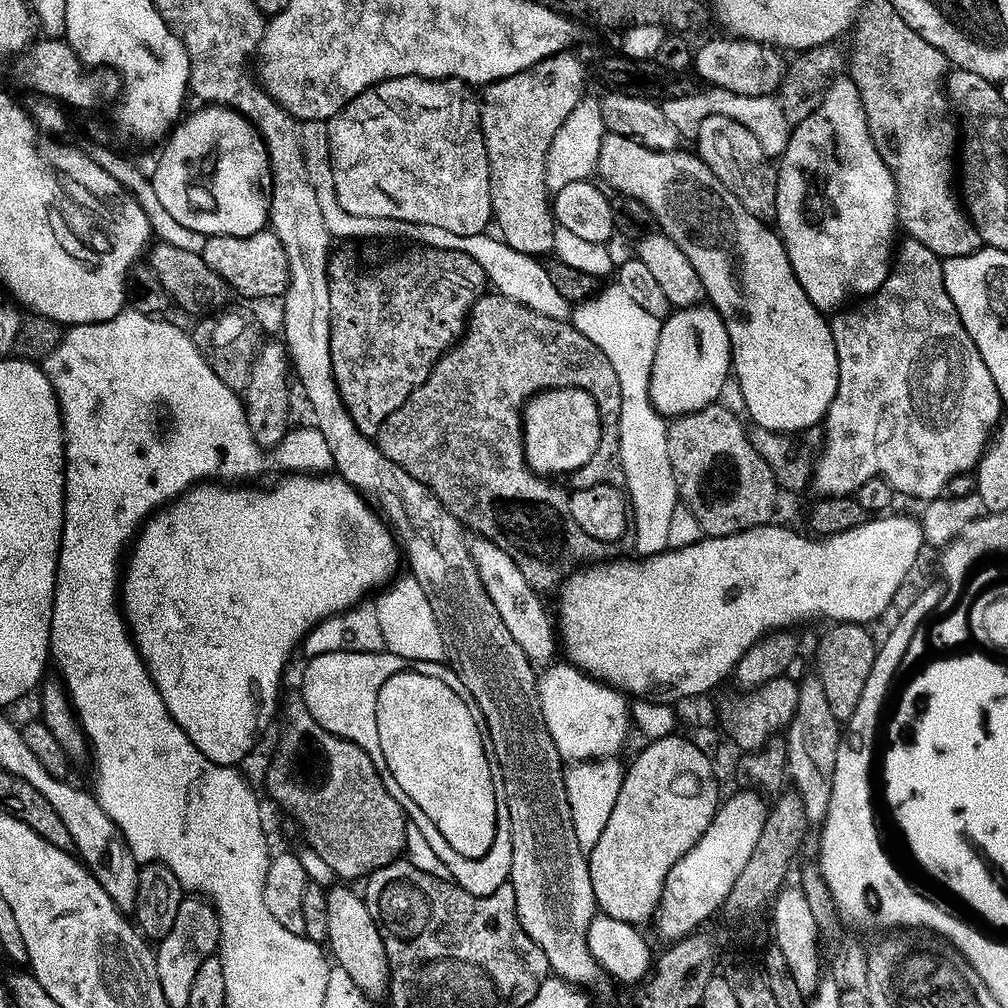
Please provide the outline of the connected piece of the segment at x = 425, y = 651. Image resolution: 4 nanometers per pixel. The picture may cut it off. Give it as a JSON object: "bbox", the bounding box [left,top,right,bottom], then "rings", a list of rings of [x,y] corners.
{"bbox":[375,574,446,662],"rings":[[[410,574],[402,576],[393,579],[390,587],[379,593],[380,600],[375,601],[378,622],[382,625],[384,647],[387,651],[413,662],[417,660],[443,661],[446,649],[440,627],[434,618],[434,610],[430,610],[430,602],[426,598],[422,586],[418,586],[416,579]]]}

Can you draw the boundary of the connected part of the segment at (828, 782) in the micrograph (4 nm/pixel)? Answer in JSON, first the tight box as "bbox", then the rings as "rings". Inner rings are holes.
{"bbox":[786,678,841,821],"rings":[[[817,678],[799,681],[797,710],[786,727],[788,742],[787,775],[792,776],[795,791],[800,793],[809,821],[823,821],[832,797],[832,775],[836,765],[836,747],[840,744],[841,725],[831,713],[823,682]]]}

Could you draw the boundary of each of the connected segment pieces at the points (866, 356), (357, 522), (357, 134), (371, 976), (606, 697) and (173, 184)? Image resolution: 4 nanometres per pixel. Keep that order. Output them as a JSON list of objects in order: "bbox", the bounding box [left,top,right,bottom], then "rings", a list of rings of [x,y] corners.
[{"bbox":[811,238,1002,502],"rings":[[[911,238],[905,239],[905,244],[895,249],[894,259],[886,282],[877,292],[861,299],[857,308],[845,307],[831,317],[832,341],[838,358],[838,386],[834,398],[828,407],[828,415],[822,421],[824,428],[824,449],[820,457],[814,462],[814,471],[811,473],[811,483],[815,486],[821,497],[851,496],[867,479],[872,476],[882,476],[888,481],[897,493],[905,492],[908,496],[917,496],[920,502],[936,499],[945,491],[950,478],[971,473],[980,462],[985,448],[990,443],[990,437],[995,433],[1002,419],[1002,405],[1000,395],[994,386],[994,378],[990,378],[990,370],[986,370],[986,362],[982,362],[982,354],[978,354],[978,346],[966,334],[962,326],[962,318],[958,318],[958,310],[954,310],[954,302],[950,302],[950,294],[946,294],[944,285],[944,269],[941,257],[934,255],[922,242]]]},{"bbox":[122,474,402,766],"rings":[[[288,474],[283,478],[285,478],[285,480],[282,481],[273,492],[259,492],[256,488],[236,488],[240,486],[223,486],[212,482],[201,482],[189,488],[183,496],[173,500],[171,504],[159,509],[159,511],[143,525],[142,531],[135,537],[134,543],[127,553],[126,563],[122,568],[122,611],[132,642],[136,645],[137,651],[140,652],[141,658],[144,659],[144,666],[148,669],[148,673],[152,675],[154,686],[158,690],[158,694],[162,698],[166,710],[174,718],[174,722],[186,733],[186,735],[188,735],[190,742],[194,742],[196,749],[216,764],[227,764],[229,766],[239,765],[239,760],[255,746],[256,735],[259,734],[260,728],[266,727],[267,724],[271,722],[272,715],[274,715],[275,712],[277,715],[278,700],[276,704],[276,695],[280,692],[280,679],[284,676],[284,663],[287,662],[288,655],[290,655],[295,648],[297,651],[298,645],[303,641],[304,637],[308,635],[308,629],[314,627],[316,624],[321,624],[326,617],[333,616],[335,612],[344,612],[347,608],[356,607],[357,604],[361,603],[361,601],[367,597],[364,595],[366,595],[371,588],[376,588],[375,590],[383,589],[385,585],[397,575],[396,567],[398,567],[399,564],[402,564],[402,552],[398,547],[397,537],[395,540],[395,538],[388,533],[387,526],[384,525],[370,509],[368,509],[368,504],[364,501],[367,499],[365,499],[357,489],[353,488],[347,480],[336,474],[329,475],[327,478],[321,478],[316,474]]]},{"bbox":[330,76,492,235],"rings":[[[399,76],[393,80],[383,80],[380,84],[373,84],[371,88],[367,88],[348,103],[342,111],[336,113],[332,117],[330,124],[334,129],[334,151],[331,153],[331,161],[333,167],[333,180],[336,187],[337,200],[342,206],[342,210],[349,212],[351,215],[361,216],[362,218],[388,218],[400,219],[410,223],[425,223],[429,226],[441,227],[448,230],[451,235],[478,235],[483,233],[489,227],[492,220],[492,203],[490,202],[490,170],[488,169],[488,155],[486,154],[486,142],[482,134],[482,126],[480,125],[480,102],[473,85],[464,83],[463,80],[427,80],[421,76]]]},{"bbox":[324,887,390,998],"rings":[[[340,887],[344,888],[332,888],[328,892],[328,909],[324,912],[328,919],[327,947],[330,949],[331,959],[342,970],[346,970],[350,978],[354,978],[354,986],[358,986],[358,990],[362,990],[365,996],[377,998],[383,992],[385,995],[390,988],[388,959],[380,931],[374,918],[370,918],[370,910],[364,904],[363,895],[357,889],[356,892],[352,889],[355,887]]]},{"bbox":[536,662,630,762],"rings":[[[567,662],[545,667],[539,673],[536,689],[544,725],[550,730],[561,759],[571,762],[606,756],[623,746],[630,730],[630,704],[625,693],[609,688]]]},{"bbox":[150,104,270,236],"rings":[[[222,104],[200,106],[196,124],[181,119],[163,141],[164,149],[156,160],[156,169],[150,179],[163,209],[182,226],[210,236],[249,236],[265,231],[270,220],[270,200],[260,189],[260,179],[265,179],[270,168],[268,149],[264,147],[255,124],[247,116]]]}]

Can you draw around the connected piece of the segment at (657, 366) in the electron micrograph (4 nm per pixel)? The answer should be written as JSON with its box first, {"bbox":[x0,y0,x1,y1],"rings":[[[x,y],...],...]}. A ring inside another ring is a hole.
{"bbox":[648,306,732,418],"rings":[[[711,306],[677,308],[660,325],[648,397],[656,411],[665,418],[709,408],[721,399],[720,391],[730,380],[731,367],[732,347],[724,317]]]}

